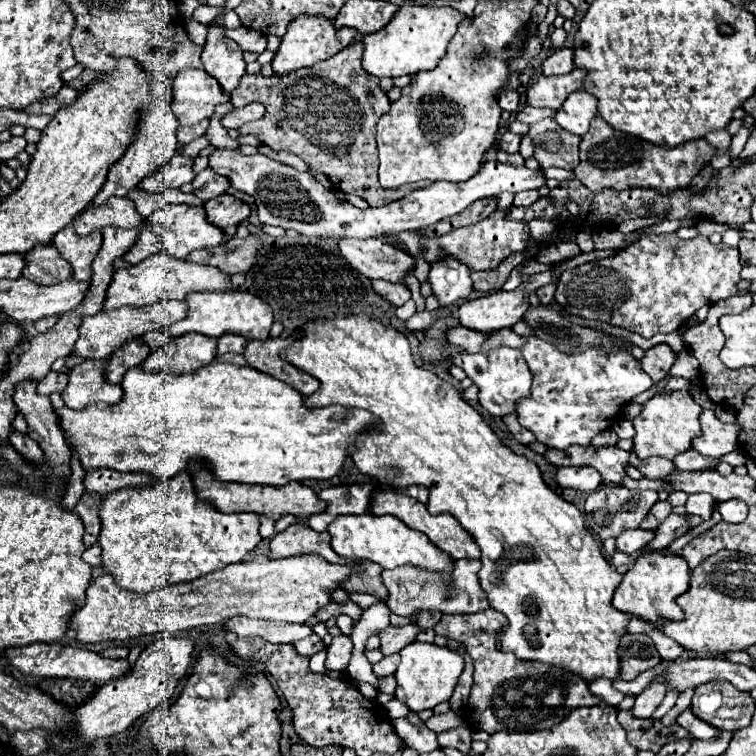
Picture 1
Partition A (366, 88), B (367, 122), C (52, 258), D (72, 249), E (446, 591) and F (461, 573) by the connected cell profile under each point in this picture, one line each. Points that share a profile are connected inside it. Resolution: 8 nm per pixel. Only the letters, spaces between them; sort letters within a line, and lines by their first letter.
A B
C
D
E F

